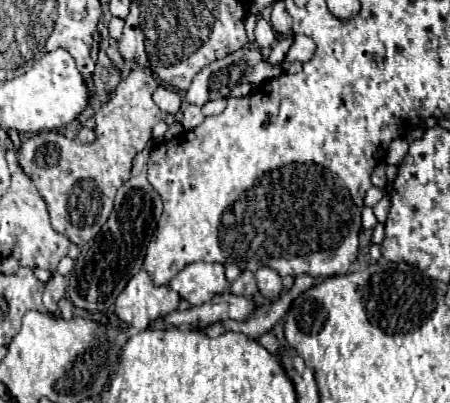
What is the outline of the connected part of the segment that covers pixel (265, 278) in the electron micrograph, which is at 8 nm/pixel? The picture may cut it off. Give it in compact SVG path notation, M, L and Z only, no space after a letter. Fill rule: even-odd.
M258 268L256 282L258 282L258 288L260 288L264 298L276 300L280 296L280 292L282 292L282 278L272 268Z

